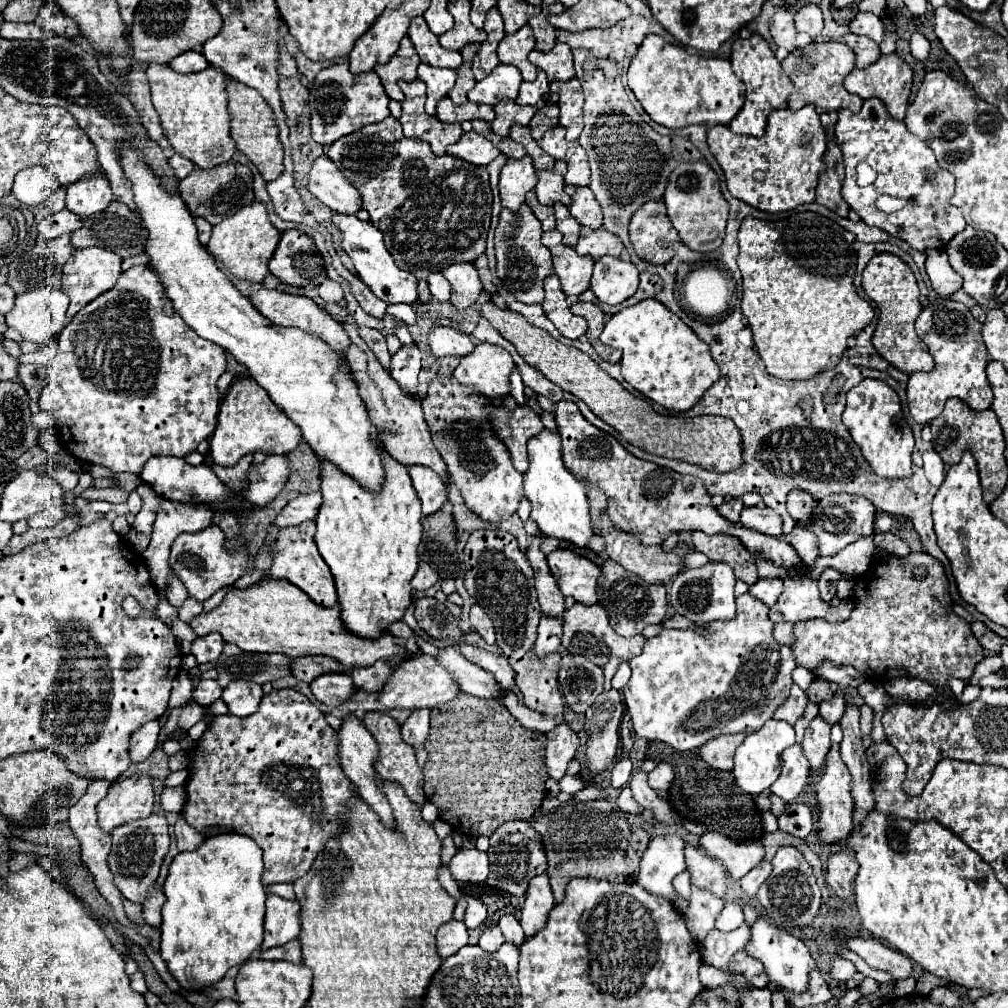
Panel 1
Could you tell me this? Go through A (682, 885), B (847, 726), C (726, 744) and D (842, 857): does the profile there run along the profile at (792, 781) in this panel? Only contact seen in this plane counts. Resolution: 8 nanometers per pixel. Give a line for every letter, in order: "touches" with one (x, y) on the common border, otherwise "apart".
A: apart
B: apart
C: apart
D: apart

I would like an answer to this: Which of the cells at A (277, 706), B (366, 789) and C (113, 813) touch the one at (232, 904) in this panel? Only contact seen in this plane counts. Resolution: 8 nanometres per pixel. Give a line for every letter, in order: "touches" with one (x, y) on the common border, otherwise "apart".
A: touches (259, 846)
B: apart
C: apart

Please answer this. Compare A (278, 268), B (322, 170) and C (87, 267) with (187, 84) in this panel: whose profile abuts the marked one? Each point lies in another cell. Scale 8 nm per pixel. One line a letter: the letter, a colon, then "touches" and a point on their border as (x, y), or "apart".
A: apart
B: apart
C: apart

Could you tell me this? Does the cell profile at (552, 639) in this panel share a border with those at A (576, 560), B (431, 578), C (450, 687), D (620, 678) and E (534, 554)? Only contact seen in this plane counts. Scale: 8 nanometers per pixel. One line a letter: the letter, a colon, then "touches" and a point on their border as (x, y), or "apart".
A: apart
B: apart
C: apart
D: apart
E: touches (551, 617)

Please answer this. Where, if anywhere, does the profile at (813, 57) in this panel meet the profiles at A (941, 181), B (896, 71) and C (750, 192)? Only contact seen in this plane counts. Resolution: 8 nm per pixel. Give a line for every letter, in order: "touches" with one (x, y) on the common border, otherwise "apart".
A: touches (852, 110)
B: touches (848, 90)
C: touches (804, 106)

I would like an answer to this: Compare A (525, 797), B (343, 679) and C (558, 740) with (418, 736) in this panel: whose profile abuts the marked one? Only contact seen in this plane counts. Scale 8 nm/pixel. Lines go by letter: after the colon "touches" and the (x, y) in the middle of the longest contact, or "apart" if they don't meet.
A: touches (429, 727)
B: apart
C: apart

